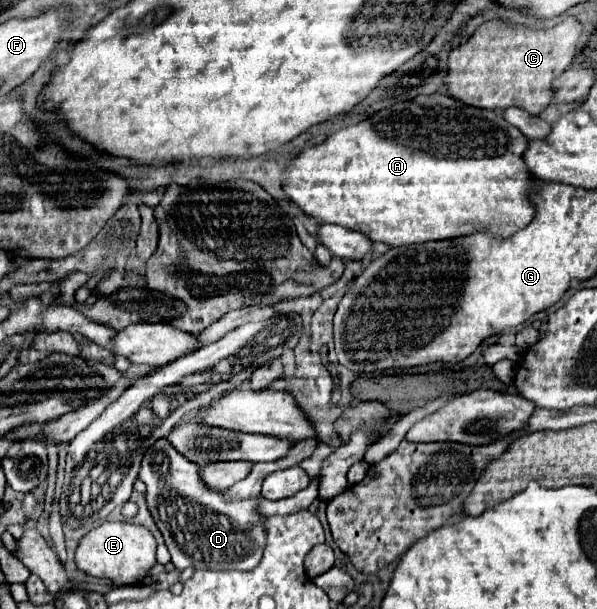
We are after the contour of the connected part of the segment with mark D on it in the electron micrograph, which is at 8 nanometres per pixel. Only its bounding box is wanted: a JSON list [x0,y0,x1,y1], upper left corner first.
[138,438,264,570]

